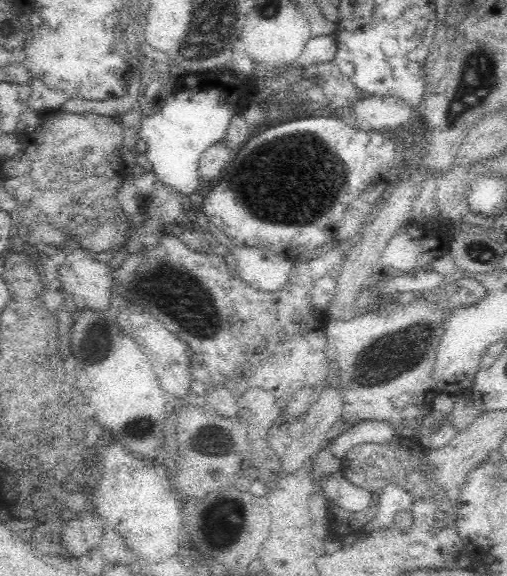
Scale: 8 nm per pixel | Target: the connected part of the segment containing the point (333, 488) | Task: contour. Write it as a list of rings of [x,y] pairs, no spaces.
[[[340,469],[328,474],[328,478],[320,490],[344,516],[359,513],[371,503],[370,491],[350,483]]]

